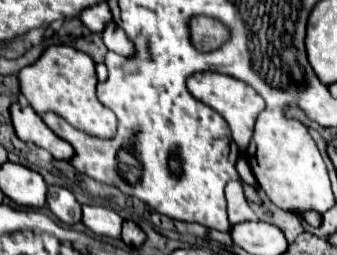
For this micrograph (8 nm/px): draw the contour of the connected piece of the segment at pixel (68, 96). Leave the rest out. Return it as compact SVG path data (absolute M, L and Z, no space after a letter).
M50 45L44 49L40 59L24 67L18 75L20 91L32 105L38 115L56 113L66 119L72 127L90 133L92 137L114 137L116 133L116 115L106 109L96 97L96 71L94 61L86 53L78 53L68 45Z

